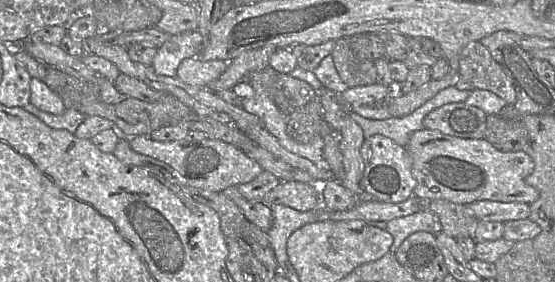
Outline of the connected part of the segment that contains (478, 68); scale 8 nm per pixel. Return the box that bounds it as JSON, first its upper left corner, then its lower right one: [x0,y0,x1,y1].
[455,41,516,105]

